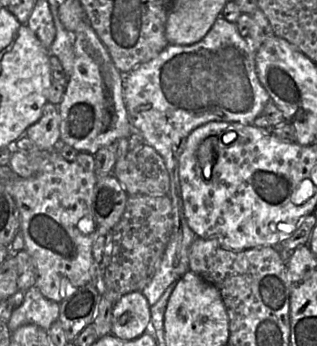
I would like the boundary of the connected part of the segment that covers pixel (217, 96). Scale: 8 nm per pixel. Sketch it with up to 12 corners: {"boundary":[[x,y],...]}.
{"boundary":[[219,16],[124,75],[133,130],[163,158],[174,227],[141,291],[189,270],[179,157],[209,122],[252,124],[271,99]]}

